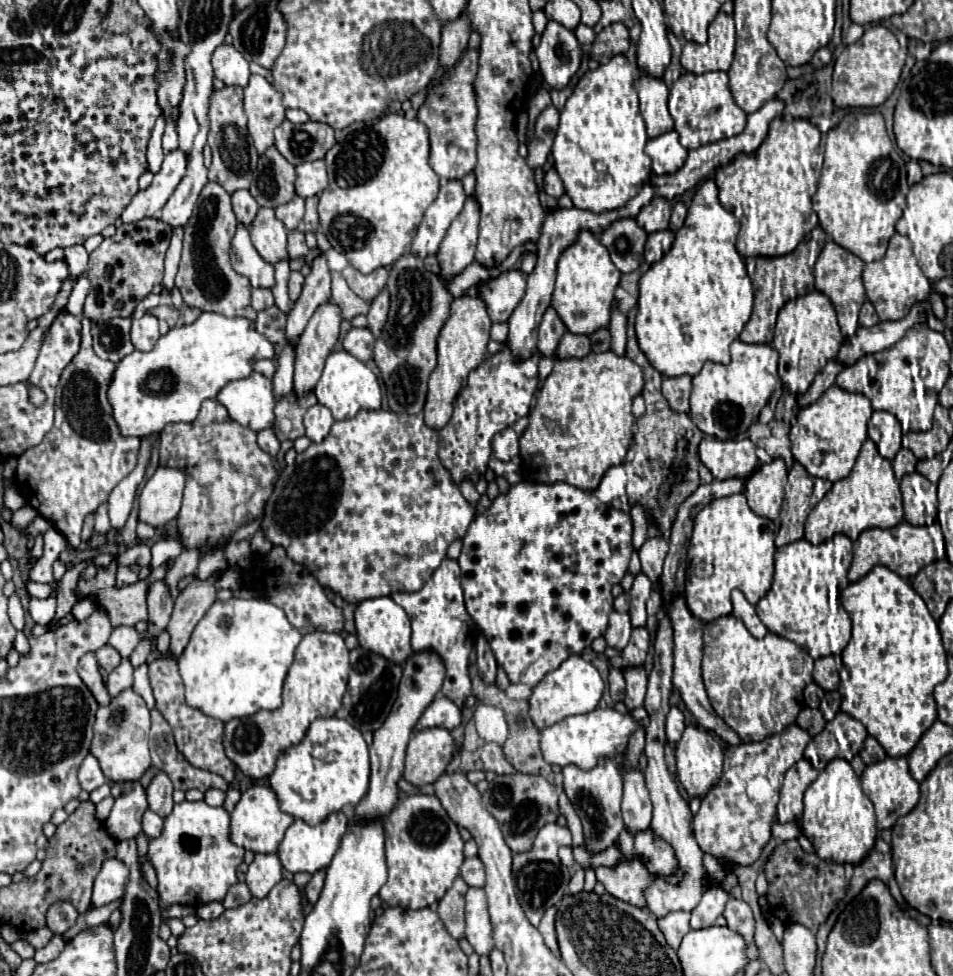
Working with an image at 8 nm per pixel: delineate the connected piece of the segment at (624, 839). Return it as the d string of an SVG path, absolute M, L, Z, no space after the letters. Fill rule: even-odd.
M624 831L624 833L620 835L620 839L618 839L618 847L620 847L620 851L626 855L626 859L632 861L632 857L636 855L636 849L634 849L634 837L628 835L628 831Z

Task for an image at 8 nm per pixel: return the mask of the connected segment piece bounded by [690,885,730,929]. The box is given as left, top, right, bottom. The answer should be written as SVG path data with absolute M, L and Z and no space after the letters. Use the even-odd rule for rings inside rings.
M720 885L708 887L708 891L702 895L702 901L692 911L690 927L692 929L704 929L704 927L714 925L716 917L724 913L724 907L726 907L728 899L730 899L728 891L724 891Z

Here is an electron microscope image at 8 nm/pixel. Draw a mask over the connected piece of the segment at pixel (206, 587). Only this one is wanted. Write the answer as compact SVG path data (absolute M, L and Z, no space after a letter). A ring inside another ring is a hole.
M214 577L208 581L194 581L190 583L176 599L172 619L168 623L170 633L170 655L178 657L182 655L196 623L202 619L206 609L216 601L216 589L214 589Z

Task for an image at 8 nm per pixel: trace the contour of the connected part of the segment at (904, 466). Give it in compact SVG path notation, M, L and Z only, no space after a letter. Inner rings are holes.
M900 449L892 461L892 467L894 467L894 473L896 473L896 479L900 481L904 475L908 473L914 473L916 471L916 463L918 459L914 457L914 453L910 449Z

